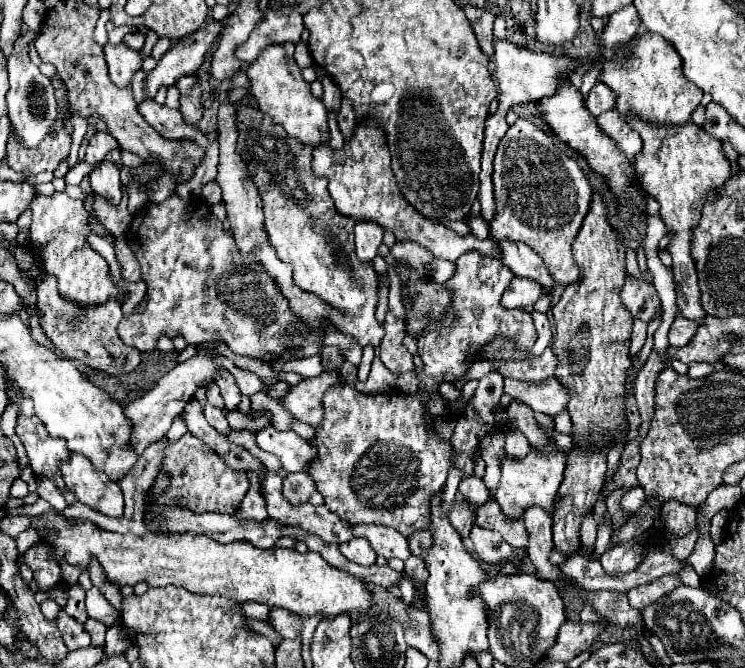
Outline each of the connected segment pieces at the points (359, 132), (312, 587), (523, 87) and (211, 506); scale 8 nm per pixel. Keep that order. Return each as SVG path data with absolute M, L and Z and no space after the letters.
M363 122L355 128L355 134L349 142L345 142L343 150L333 150L329 144L321 144L313 150L313 172L319 176L327 176L329 194L335 202L335 208L339 214L355 218L355 220L371 220L379 224L383 230L391 230L397 240L411 240L421 246L425 246L433 256L445 258L455 262L461 254L469 250L477 250L479 254L487 254L491 258L499 258L499 248L491 240L479 240L473 234L461 236L447 228L441 222L433 222L425 216L421 216L411 204L405 202L405 198L399 192L399 186L395 182L393 170L391 170L391 154L385 142L385 134L379 126L373 122Z
M57 512L37 516L35 526L43 540L55 546L57 560L67 554L67 562L87 568L89 556L95 556L109 582L119 586L147 582L151 586L183 586L193 594L217 594L237 602L259 602L269 608L285 608L301 618L315 614L367 616L373 606L373 592L363 586L363 580L327 564L317 552L299 554L297 550L259 550L251 542L219 544L209 536L199 534L117 534L99 528L93 522L65 518Z
M499 40L495 42L495 56L493 56L493 62L495 62L495 78L497 78L497 84L499 84L499 90L501 90L501 96L499 96L499 108L493 116L487 118L487 128L485 128L485 144L483 144L483 158L481 158L481 190L479 190L479 202L481 202L481 218L489 224L495 216L495 196L493 196L493 180L491 180L491 174L493 174L493 158L495 158L495 150L497 150L497 144L501 142L501 138L505 136L507 132L507 122L505 122L505 116L507 112L511 110L511 106L515 104L527 104L527 102L539 102L547 96L553 96L559 88L559 84L563 80L569 80L569 76L579 70L579 68L591 68L593 64L597 62L605 62L605 54L599 52L599 54L591 54L591 56L583 56L583 58L575 58L575 56L569 56L569 54L547 54L547 52L533 52L533 50L527 50L527 48L519 48L515 44L511 44L509 40Z
M187 432L185 436L181 436L181 440L171 442L165 448L165 458L163 458L163 468L165 472L161 472L153 484L153 494L161 504L171 504L171 502L181 502L185 508L189 508L191 512L221 512L221 514L231 514L237 504L241 502L241 498L245 496L245 486L249 486L249 478L245 472L237 472L231 470L229 466L225 466L225 462L215 454L215 450L211 450L207 444L203 444L197 436L191 436L191 432Z

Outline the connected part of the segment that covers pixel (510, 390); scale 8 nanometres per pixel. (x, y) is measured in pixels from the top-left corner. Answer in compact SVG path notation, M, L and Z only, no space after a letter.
M555 376L541 382L521 382L505 378L505 392L511 398L525 402L531 410L549 416L561 414L567 408L567 400L571 398L571 392L567 392L567 388L563 388L563 384L555 380Z

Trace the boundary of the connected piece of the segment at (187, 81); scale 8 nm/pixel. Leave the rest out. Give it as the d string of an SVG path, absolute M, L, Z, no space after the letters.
M183 76L175 84L181 92L181 114L183 120L191 126L197 126L201 116L203 116L203 106L201 106L201 86L195 76Z

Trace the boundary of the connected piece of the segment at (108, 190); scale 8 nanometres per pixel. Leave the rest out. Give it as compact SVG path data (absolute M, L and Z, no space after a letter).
M103 160L97 168L93 168L89 178L91 178L91 188L95 194L103 196L113 206L119 206L119 202L121 202L121 180L119 180L119 170L113 162Z

